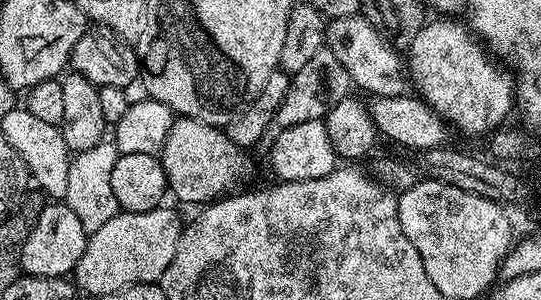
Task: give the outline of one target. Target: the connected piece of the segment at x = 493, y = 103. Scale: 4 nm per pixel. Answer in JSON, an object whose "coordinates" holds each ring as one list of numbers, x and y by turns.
{"coordinates":[[439,20,424,22,421,32,413,36,410,46,405,50,405,65,409,75,410,85,414,93,422,98,423,102,437,116,441,116,448,127,460,130,471,138,490,135,500,129,503,122,510,116,516,105,515,79,512,71,502,61,496,60,491,51,483,45,482,41,462,21]]}

